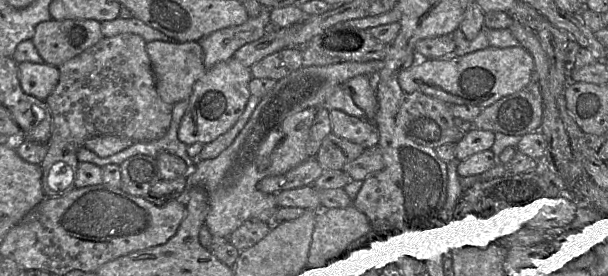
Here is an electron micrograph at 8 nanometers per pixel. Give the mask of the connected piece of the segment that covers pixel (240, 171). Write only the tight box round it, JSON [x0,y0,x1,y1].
[186,60,382,239]

